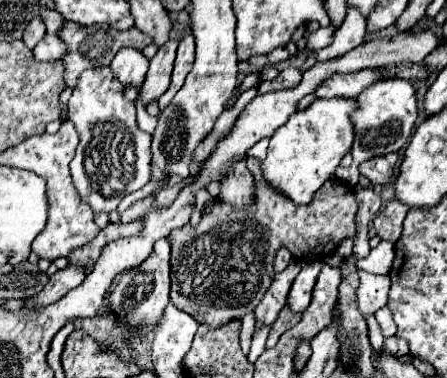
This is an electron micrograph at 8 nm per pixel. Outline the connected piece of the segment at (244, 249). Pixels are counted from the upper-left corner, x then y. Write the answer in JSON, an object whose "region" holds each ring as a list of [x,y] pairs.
{"region":[[[247,158],[247,168],[253,174],[255,182],[255,202],[249,208],[237,210],[233,206],[225,206],[225,202],[221,200],[215,200],[211,212],[203,214],[197,226],[185,224],[183,228],[177,228],[167,236],[171,244],[171,304],[193,316],[199,324],[207,324],[209,328],[219,328],[231,320],[241,320],[245,314],[257,308],[263,294],[269,290],[273,282],[273,260],[279,248],[291,250],[291,254],[299,260],[327,258],[335,252],[341,240],[355,238],[357,234],[355,216],[359,204],[355,200],[355,192],[351,186],[331,178],[319,188],[311,204],[299,206],[283,198],[273,188],[267,188],[267,182],[263,180],[261,172],[261,162],[257,158]]]}

